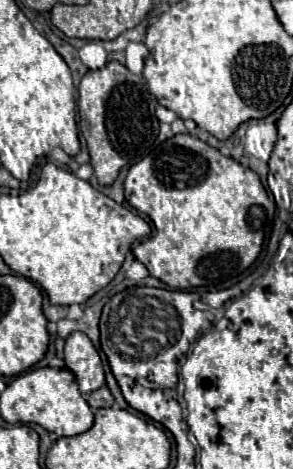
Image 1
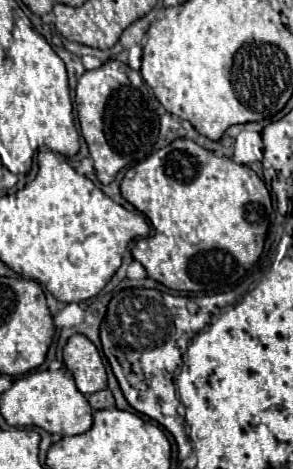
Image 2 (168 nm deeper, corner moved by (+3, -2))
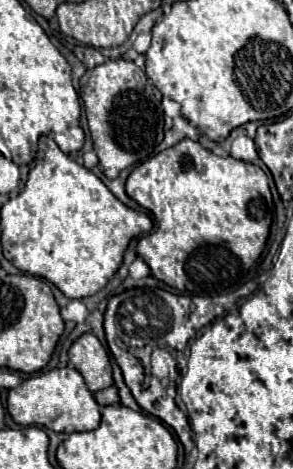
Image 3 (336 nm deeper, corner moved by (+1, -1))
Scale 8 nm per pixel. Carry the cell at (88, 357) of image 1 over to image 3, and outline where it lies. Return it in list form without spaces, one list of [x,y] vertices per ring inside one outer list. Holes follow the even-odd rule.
[[[83,333],[69,349],[69,361],[83,375],[91,393],[113,385],[113,369],[105,347],[93,333]]]

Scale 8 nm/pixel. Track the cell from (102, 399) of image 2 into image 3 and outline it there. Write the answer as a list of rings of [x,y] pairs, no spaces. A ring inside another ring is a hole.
[[[111,385],[109,389],[97,391],[97,393],[95,393],[95,401],[97,401],[99,405],[115,405],[115,403],[119,403],[117,387],[115,387],[115,385]]]

